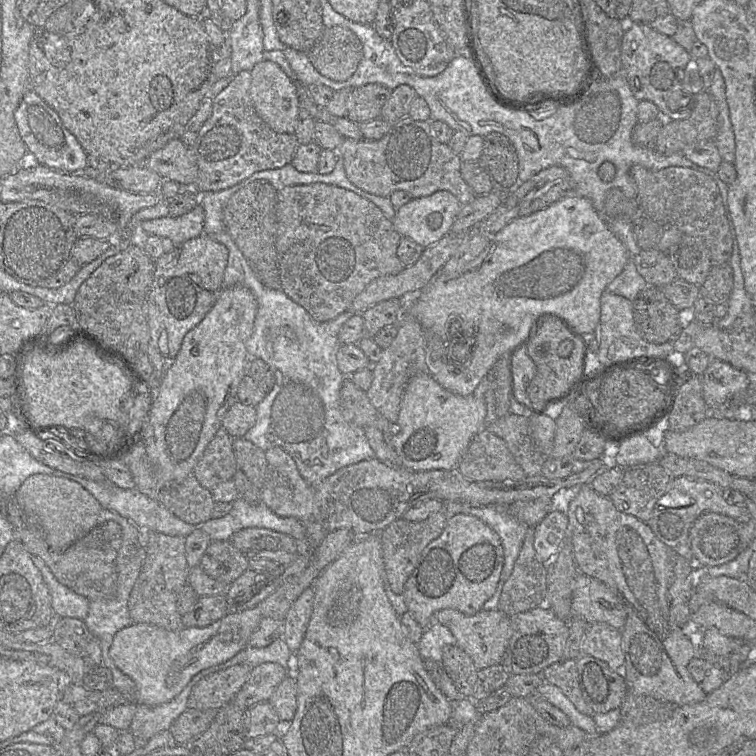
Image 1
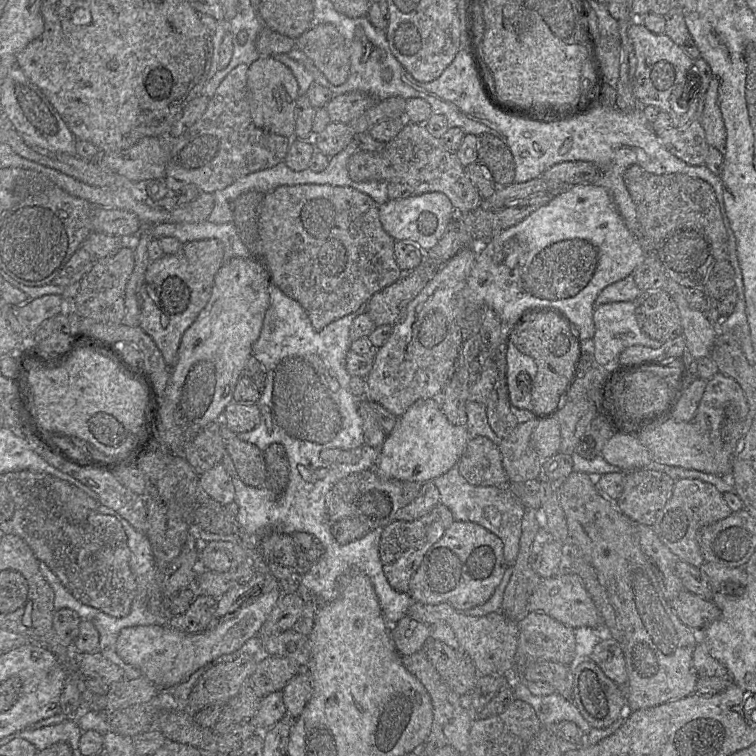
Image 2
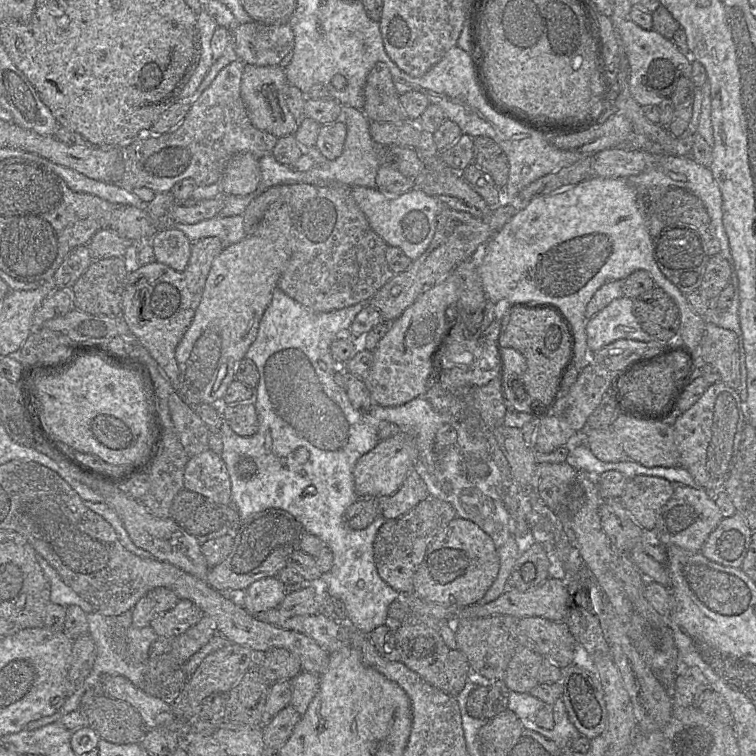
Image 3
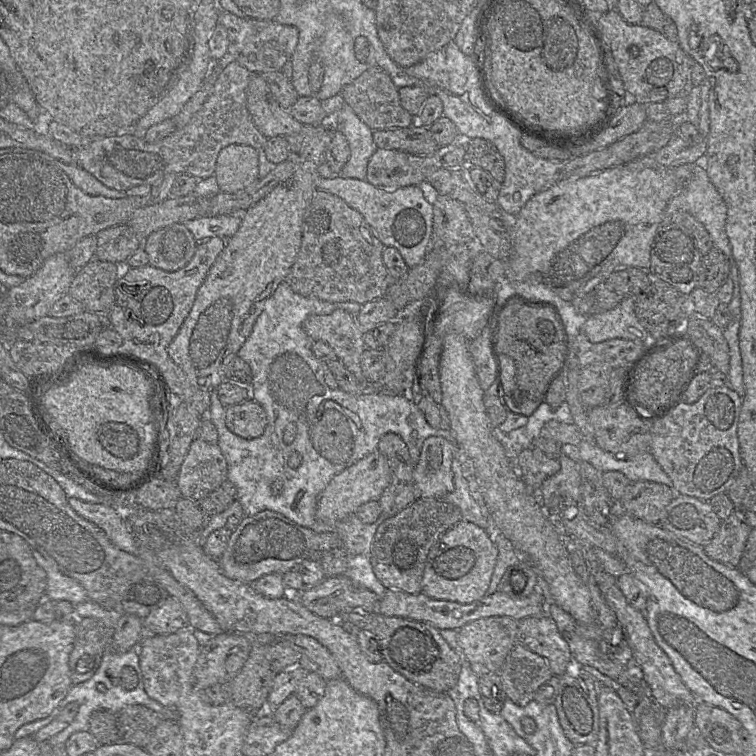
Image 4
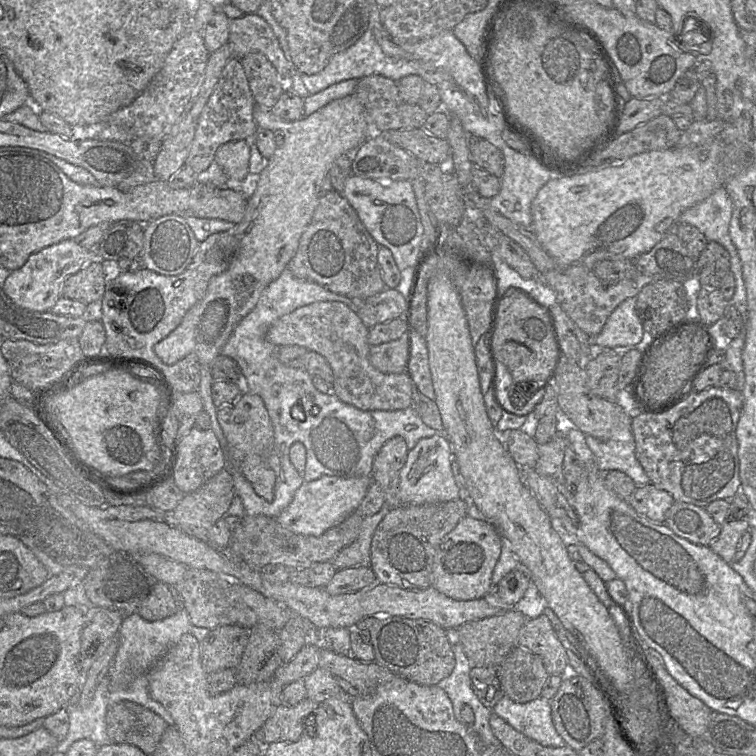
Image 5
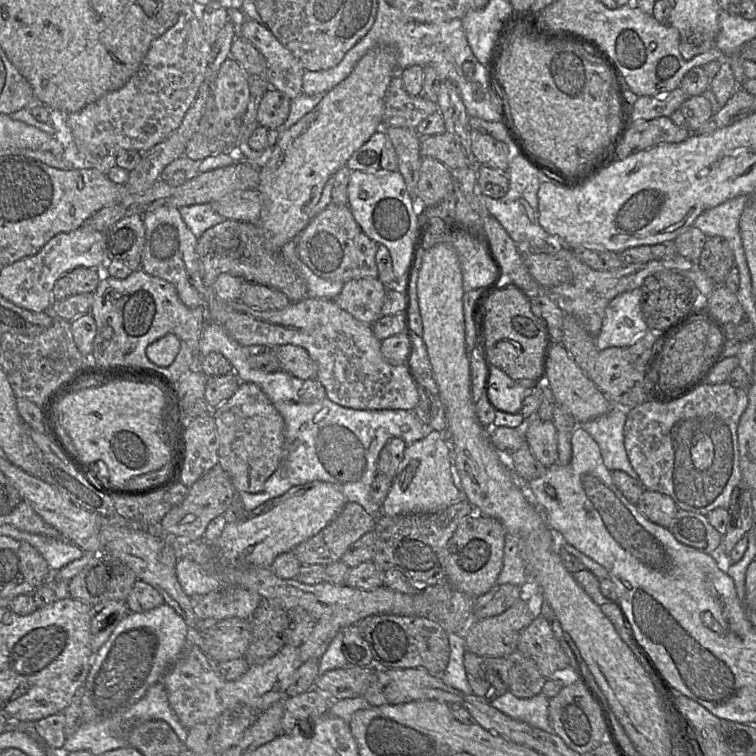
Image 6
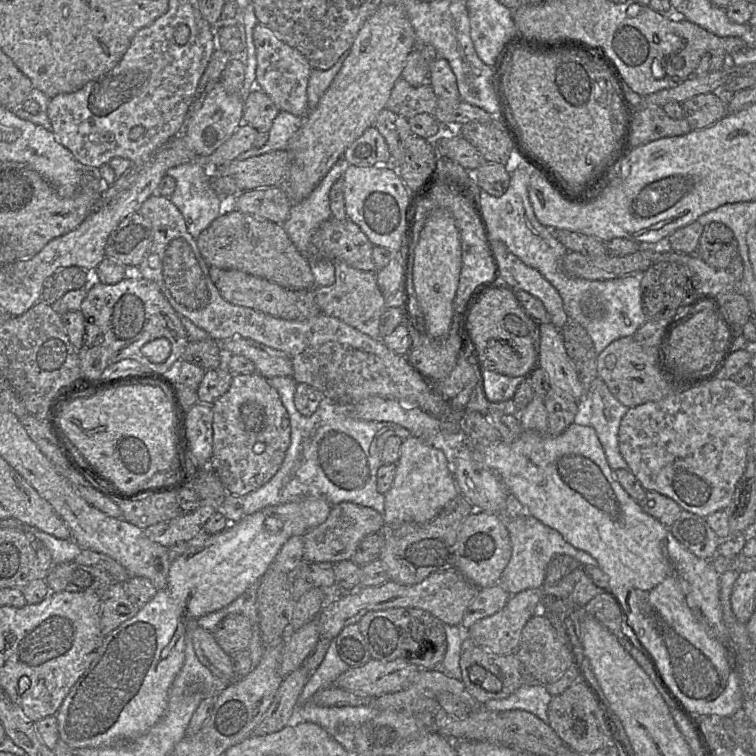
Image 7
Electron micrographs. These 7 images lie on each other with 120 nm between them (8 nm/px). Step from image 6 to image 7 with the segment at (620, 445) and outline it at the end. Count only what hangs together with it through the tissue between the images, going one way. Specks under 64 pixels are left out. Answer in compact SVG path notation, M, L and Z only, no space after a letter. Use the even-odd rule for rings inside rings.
M598 376L591 382L589 393L592 400L590 426L596 432L609 467L613 471L628 470L619 450L618 432L621 420L630 408L619 402Z

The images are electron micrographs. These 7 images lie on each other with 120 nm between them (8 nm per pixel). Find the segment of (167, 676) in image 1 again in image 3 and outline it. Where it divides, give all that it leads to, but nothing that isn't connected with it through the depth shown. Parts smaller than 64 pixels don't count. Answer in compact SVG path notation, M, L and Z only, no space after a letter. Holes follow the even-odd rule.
M267 577L252 583L243 593L238 594L240 605L251 615L278 608L287 592L277 577Z

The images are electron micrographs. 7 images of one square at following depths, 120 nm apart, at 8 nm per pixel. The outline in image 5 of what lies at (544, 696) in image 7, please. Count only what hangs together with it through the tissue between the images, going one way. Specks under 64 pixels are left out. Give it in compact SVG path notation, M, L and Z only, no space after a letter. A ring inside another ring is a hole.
M505 694L492 710L515 730L543 746L566 745L554 727L550 700L540 696L526 703L518 703Z

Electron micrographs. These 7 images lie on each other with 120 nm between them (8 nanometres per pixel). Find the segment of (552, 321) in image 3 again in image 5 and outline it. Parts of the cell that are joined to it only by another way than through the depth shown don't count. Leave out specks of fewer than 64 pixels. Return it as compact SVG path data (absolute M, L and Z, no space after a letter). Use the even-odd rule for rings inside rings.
M517 290L507 292L499 304L492 347L497 361L508 368L514 383L530 386L533 392L540 385L535 387L527 382L545 381L559 357L559 346L549 313Z

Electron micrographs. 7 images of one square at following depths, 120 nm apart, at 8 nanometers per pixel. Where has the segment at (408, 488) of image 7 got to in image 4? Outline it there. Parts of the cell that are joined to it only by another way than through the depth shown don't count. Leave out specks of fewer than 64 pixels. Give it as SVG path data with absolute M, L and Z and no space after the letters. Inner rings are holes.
M441 436L425 439L413 470L419 498L441 498L454 490L452 460L452 446L448 440Z

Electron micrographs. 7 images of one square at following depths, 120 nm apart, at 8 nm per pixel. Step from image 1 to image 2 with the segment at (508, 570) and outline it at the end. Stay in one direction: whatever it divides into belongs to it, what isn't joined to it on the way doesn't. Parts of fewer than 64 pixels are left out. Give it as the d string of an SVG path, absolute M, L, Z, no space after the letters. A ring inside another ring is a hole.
M456 465L432 482L439 491L440 503L450 510L454 520L477 523L500 538L505 565L512 567L519 549L525 507L509 489L509 484L508 486L471 485L459 474Z

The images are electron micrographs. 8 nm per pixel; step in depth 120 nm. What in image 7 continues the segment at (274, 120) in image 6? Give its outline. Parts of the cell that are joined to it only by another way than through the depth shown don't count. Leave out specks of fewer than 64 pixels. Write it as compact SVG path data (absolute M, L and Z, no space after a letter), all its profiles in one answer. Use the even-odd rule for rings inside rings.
M261 90L253 91L243 104L243 122L258 132L268 132L279 112L279 109L266 93Z

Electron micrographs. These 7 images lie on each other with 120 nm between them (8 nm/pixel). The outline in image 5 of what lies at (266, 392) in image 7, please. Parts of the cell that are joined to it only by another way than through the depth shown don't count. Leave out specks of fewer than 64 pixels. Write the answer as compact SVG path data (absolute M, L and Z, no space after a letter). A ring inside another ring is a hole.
M250 392L242 393L232 404L217 409L217 419L227 441L227 465L239 470L255 492L271 502L276 475L268 465L268 456L274 443L274 430L263 399Z

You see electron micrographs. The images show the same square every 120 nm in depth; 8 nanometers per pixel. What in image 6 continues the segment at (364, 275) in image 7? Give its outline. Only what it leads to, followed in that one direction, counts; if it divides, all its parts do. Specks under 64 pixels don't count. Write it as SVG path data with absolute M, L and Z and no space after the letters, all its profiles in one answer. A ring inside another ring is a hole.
M361 278L345 282L333 301L356 320L372 325L382 316L385 294L378 278Z

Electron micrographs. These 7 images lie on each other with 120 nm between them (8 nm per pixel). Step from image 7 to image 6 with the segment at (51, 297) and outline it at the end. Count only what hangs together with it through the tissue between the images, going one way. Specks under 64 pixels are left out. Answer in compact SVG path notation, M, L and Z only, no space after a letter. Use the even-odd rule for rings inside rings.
M77 267L56 281L52 290L53 300L64 300L78 294L93 294L100 281L96 269Z

